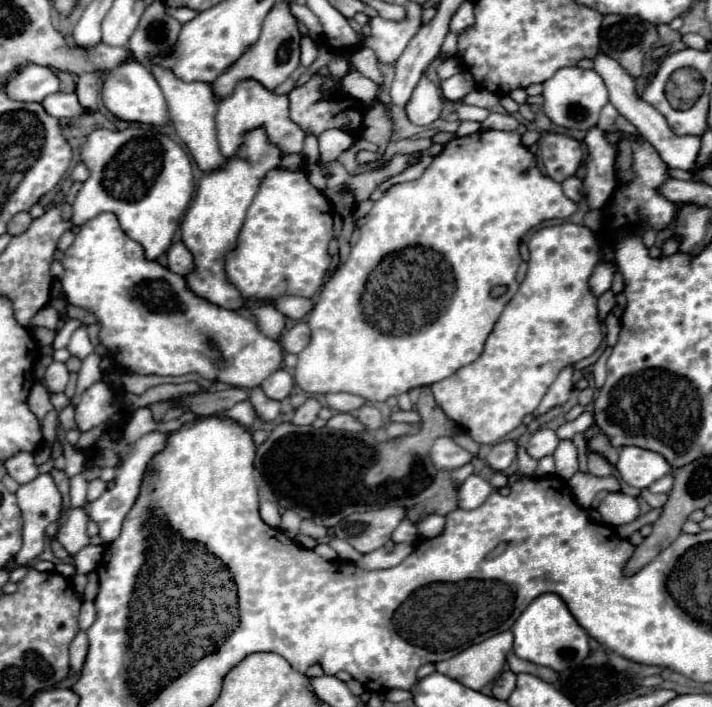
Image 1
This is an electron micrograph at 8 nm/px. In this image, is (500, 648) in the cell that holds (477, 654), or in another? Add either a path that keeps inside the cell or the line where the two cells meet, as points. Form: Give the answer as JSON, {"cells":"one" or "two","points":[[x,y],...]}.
{"cells":"one","points":[[488,646]]}

